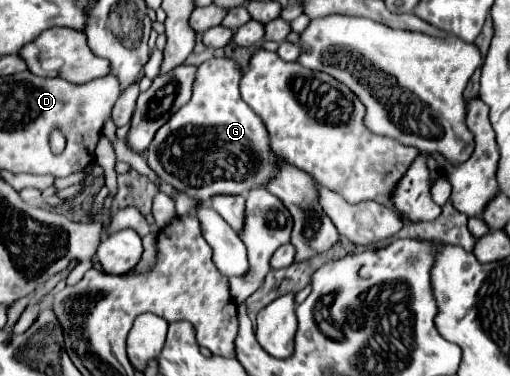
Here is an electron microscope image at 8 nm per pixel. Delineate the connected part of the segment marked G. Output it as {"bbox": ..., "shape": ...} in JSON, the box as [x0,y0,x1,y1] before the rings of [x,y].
{"bbox":[147,59,273,199],"shape":[[[209,59],[199,65],[193,97],[183,105],[153,137],[147,149],[147,163],[159,175],[161,181],[173,185],[177,191],[187,193],[193,199],[211,199],[217,193],[245,195],[251,187],[261,187],[269,175],[273,175],[273,151],[269,147],[267,129],[263,121],[251,111],[251,107],[239,95],[241,71],[231,59]]]}

